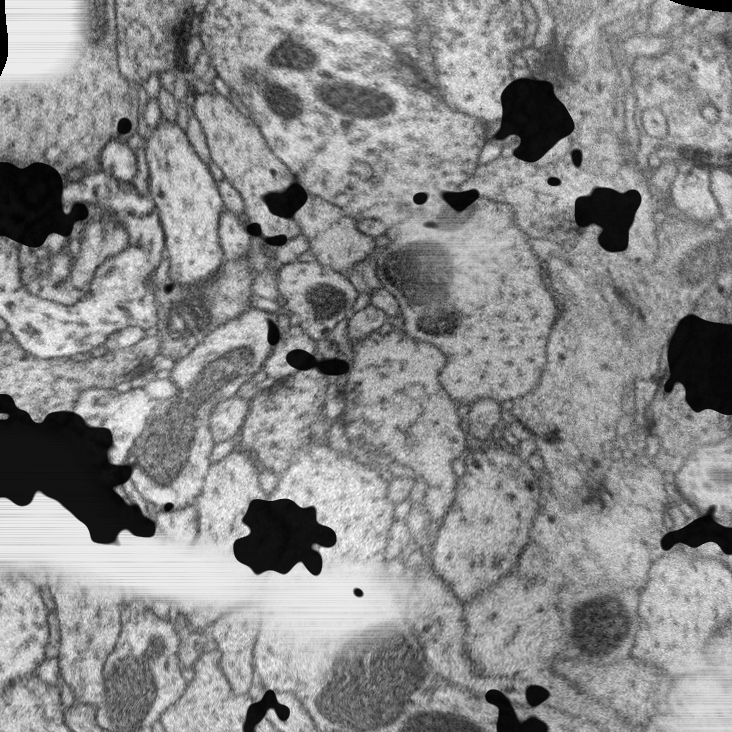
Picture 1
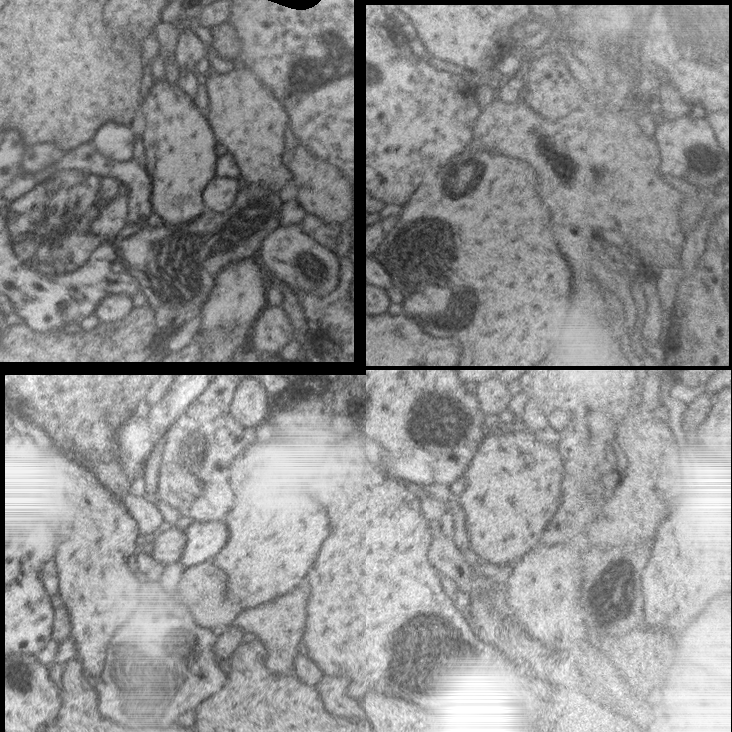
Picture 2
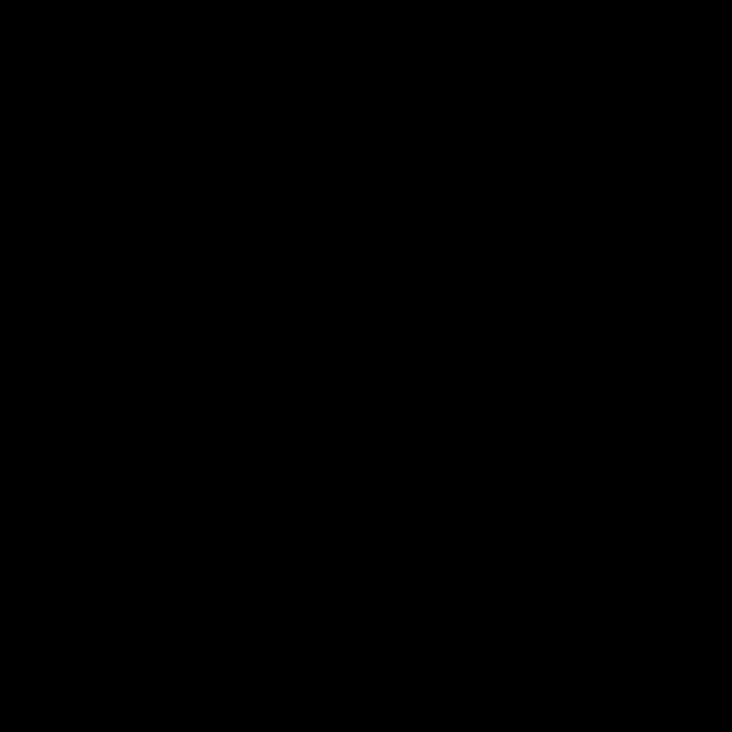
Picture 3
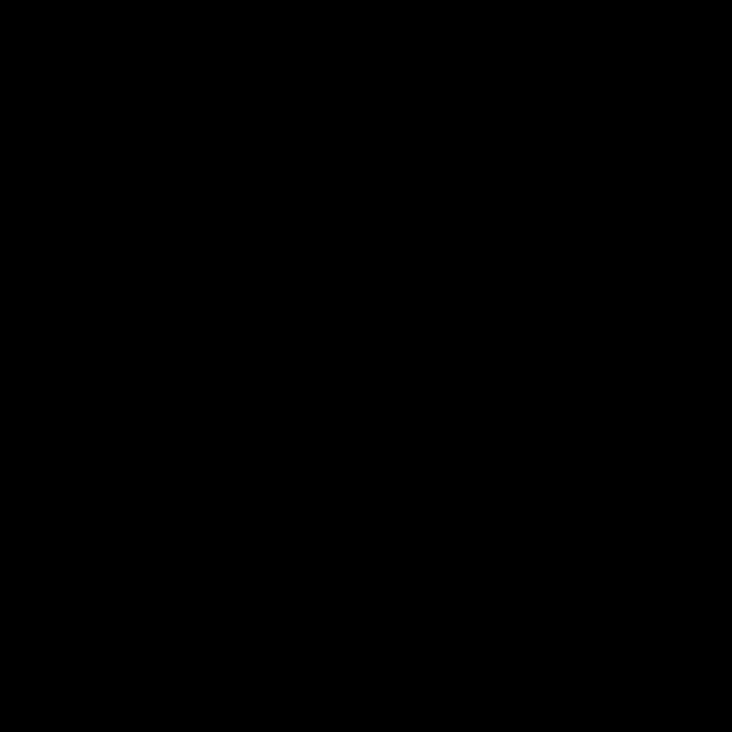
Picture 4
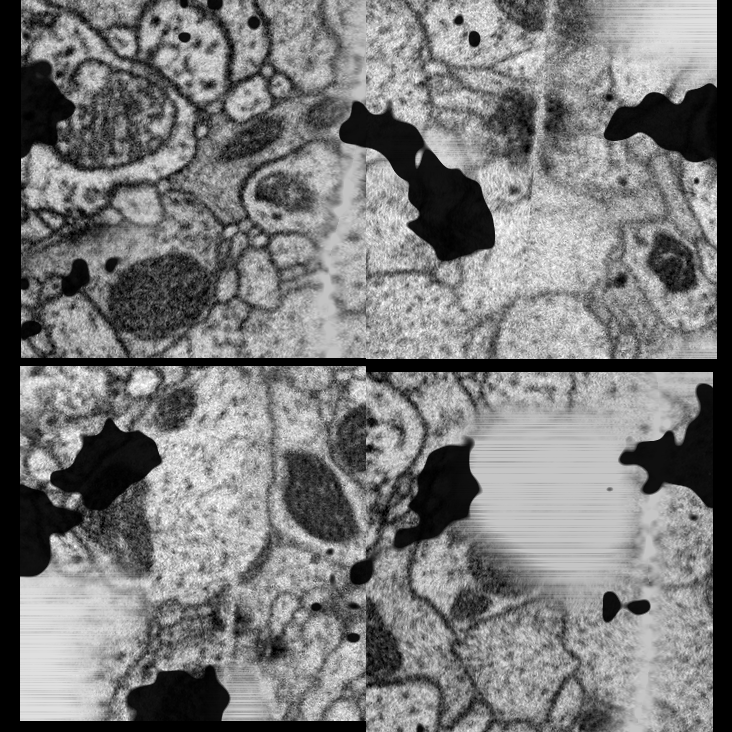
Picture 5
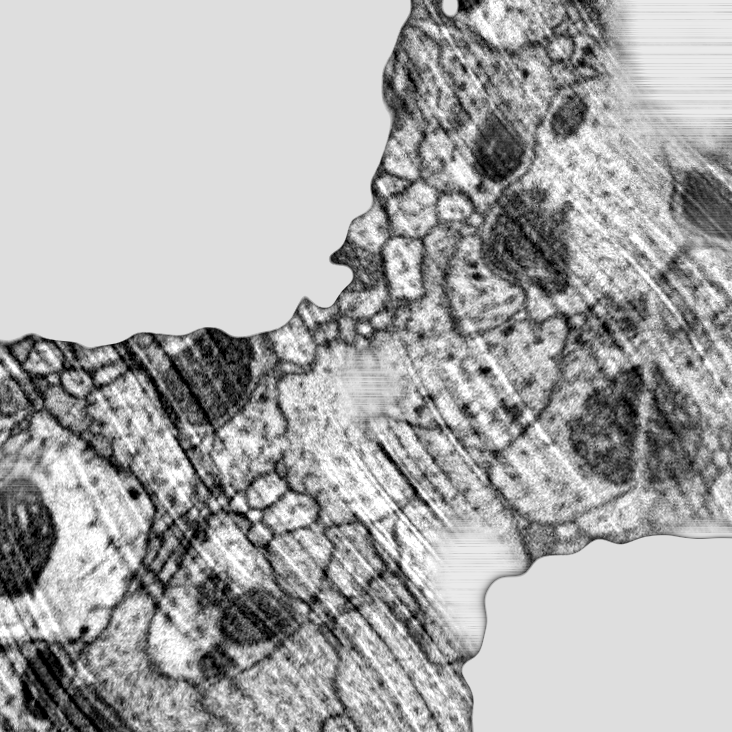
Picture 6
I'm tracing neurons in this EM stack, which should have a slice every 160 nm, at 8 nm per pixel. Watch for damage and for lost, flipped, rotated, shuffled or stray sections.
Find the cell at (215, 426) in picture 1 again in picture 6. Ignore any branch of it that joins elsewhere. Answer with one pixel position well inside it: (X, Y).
(290, 341)

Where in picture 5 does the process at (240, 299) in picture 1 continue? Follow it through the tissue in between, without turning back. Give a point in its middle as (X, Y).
(223, 160)

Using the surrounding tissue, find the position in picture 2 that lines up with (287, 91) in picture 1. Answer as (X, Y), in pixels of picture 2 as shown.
(307, 70)

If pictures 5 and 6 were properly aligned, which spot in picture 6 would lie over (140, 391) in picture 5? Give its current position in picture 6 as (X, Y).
(519, 123)

